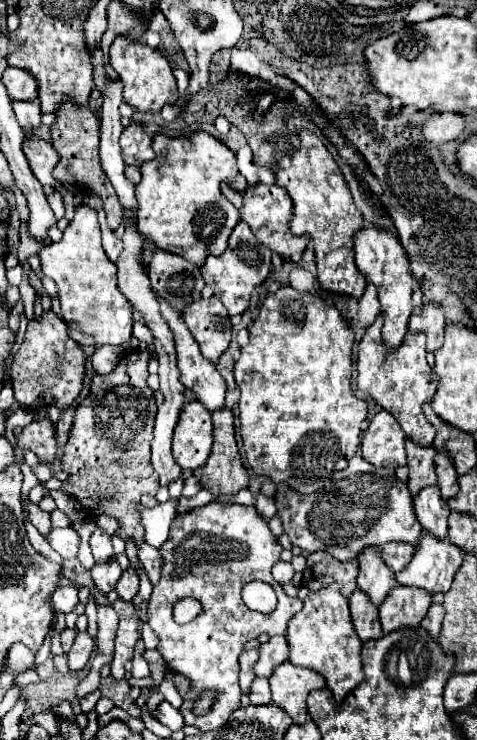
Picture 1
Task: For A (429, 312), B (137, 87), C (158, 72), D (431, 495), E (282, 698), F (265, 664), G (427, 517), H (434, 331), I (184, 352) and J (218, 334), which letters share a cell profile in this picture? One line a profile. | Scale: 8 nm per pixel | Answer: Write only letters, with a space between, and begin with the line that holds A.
A H
B C
D G
E
F
I
J

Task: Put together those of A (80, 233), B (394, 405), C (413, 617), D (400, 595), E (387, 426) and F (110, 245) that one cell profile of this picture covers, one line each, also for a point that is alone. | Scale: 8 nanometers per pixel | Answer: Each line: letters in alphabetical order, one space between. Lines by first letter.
A
B
C D
E
F

